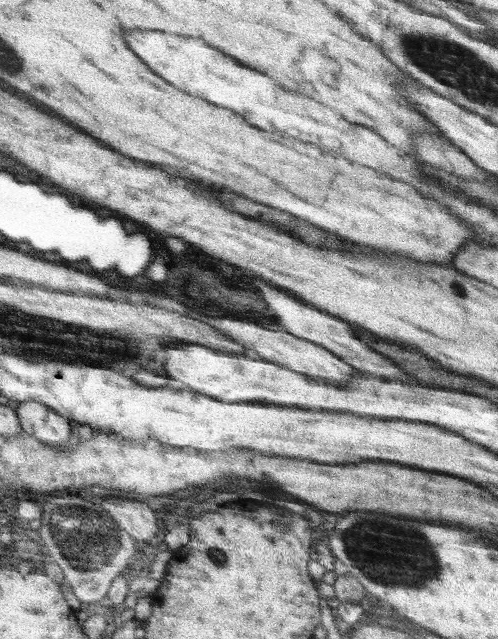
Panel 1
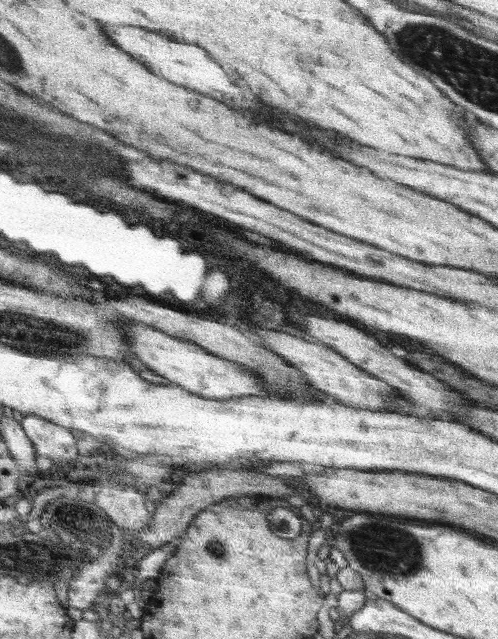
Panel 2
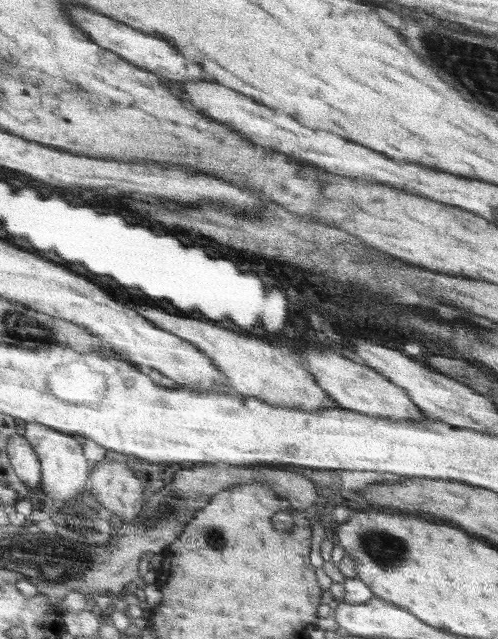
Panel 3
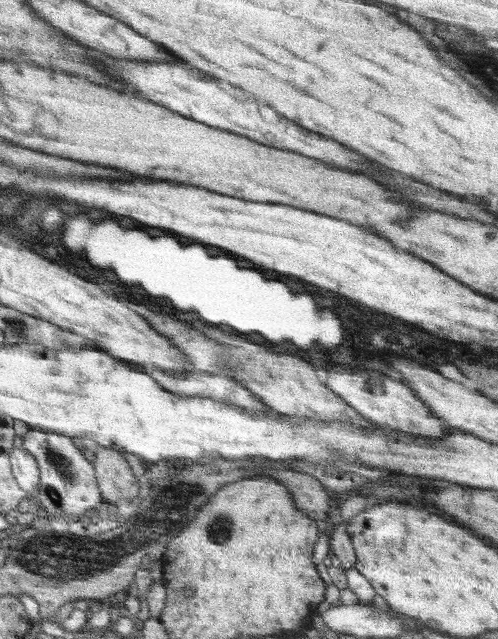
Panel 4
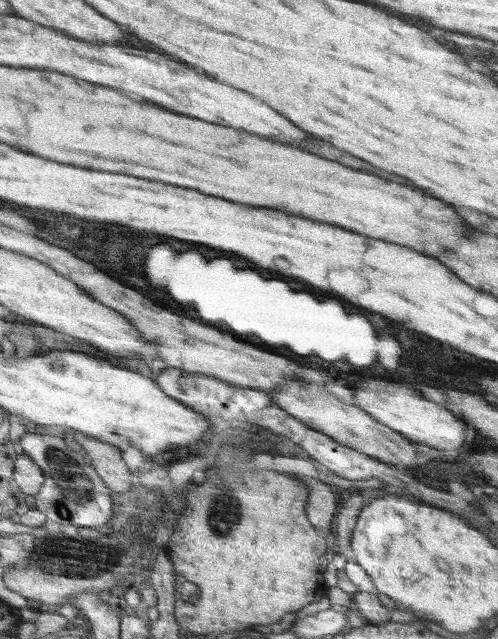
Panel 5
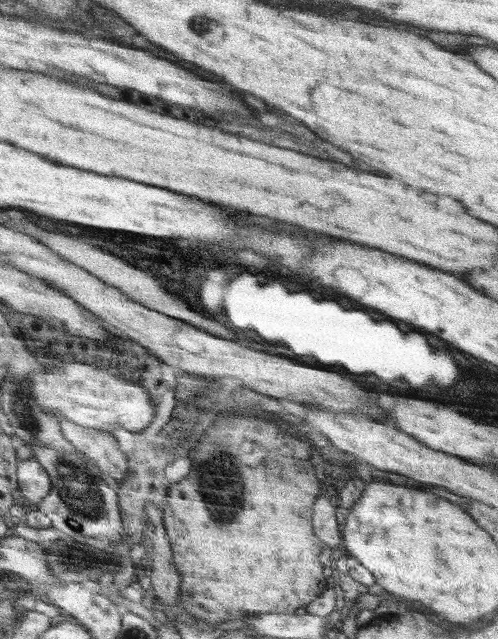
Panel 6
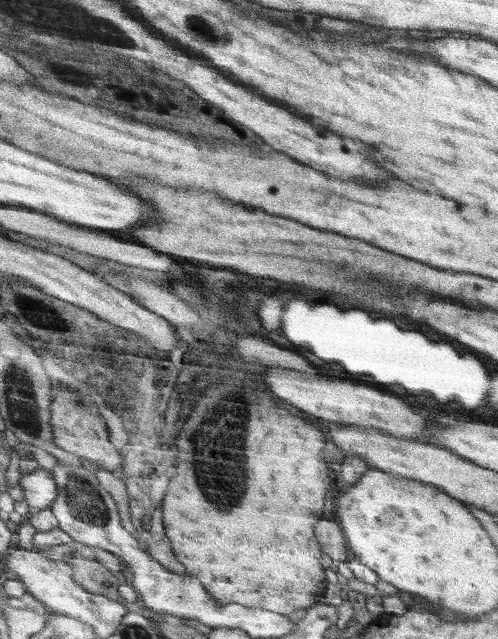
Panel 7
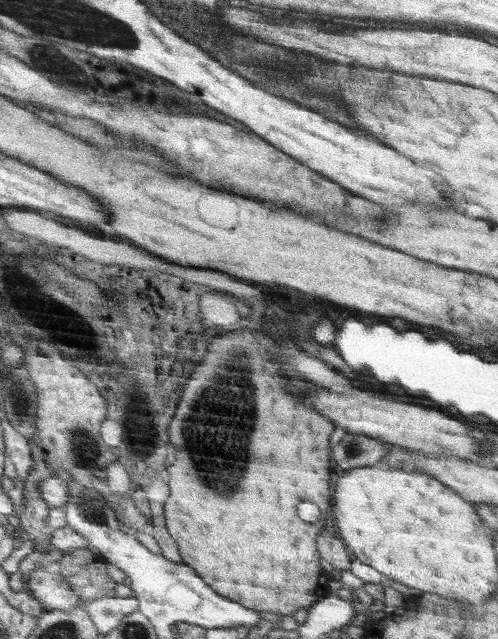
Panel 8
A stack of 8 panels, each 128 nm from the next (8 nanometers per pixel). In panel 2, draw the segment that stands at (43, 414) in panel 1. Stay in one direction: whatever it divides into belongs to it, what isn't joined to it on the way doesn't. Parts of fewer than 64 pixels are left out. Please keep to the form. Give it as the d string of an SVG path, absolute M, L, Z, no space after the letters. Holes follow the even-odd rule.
M39 414L25 415L22 423L37 452L53 459L55 464L52 471L68 471L71 464L76 466L81 452L78 438L70 428L42 418Z

